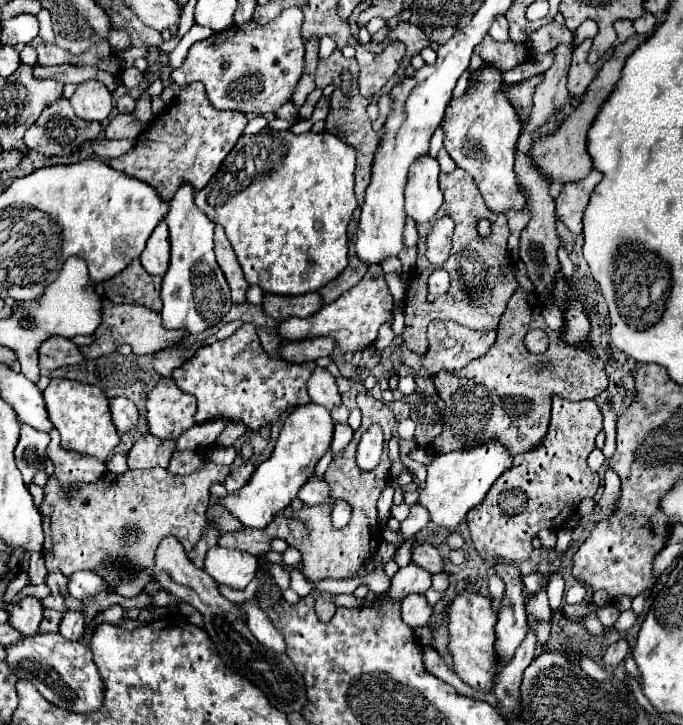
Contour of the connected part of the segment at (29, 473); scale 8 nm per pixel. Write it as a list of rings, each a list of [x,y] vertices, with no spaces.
[[[22,424],[20,442],[16,446],[16,466],[22,472],[26,484],[30,484],[34,476],[44,470],[44,464],[48,460],[46,456],[48,444],[50,444],[50,436],[46,432],[38,432],[32,426]]]

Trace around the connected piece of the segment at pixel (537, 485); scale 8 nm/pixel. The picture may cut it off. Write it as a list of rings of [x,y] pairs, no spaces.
[[[552,396],[552,420],[546,438],[530,452],[514,456],[510,470],[490,488],[486,502],[480,502],[466,516],[474,548],[482,558],[526,560],[532,552],[532,538],[542,528],[558,530],[576,514],[584,498],[592,498],[600,476],[590,472],[586,458],[596,448],[594,438],[602,430],[602,410],[594,400],[568,402]]]

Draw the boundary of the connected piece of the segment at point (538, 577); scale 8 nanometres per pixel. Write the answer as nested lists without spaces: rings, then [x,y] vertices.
[[[534,572],[534,574],[524,576],[522,582],[524,582],[528,594],[534,594],[534,590],[538,590],[538,582],[548,582],[548,574],[538,574],[538,572]]]

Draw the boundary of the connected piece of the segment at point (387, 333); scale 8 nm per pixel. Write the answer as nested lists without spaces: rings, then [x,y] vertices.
[[[388,322],[388,324],[382,324],[382,328],[378,330],[378,338],[376,338],[376,342],[372,346],[378,348],[378,350],[386,350],[392,344],[392,340],[394,340],[392,322]]]

